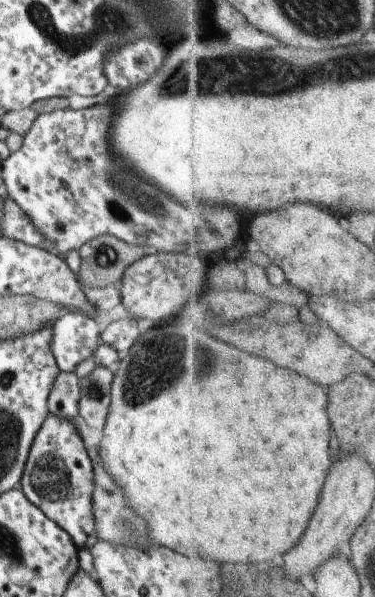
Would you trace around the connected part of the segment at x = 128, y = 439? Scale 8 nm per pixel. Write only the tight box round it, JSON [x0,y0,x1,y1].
[97,319,332,565]

